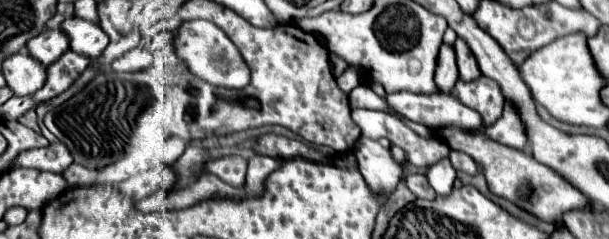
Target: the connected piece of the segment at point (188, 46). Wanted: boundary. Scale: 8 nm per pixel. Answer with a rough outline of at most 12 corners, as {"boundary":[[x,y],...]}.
{"boundary":[[186,21],[174,49],[194,75],[242,89],[236,45],[210,21]]}

